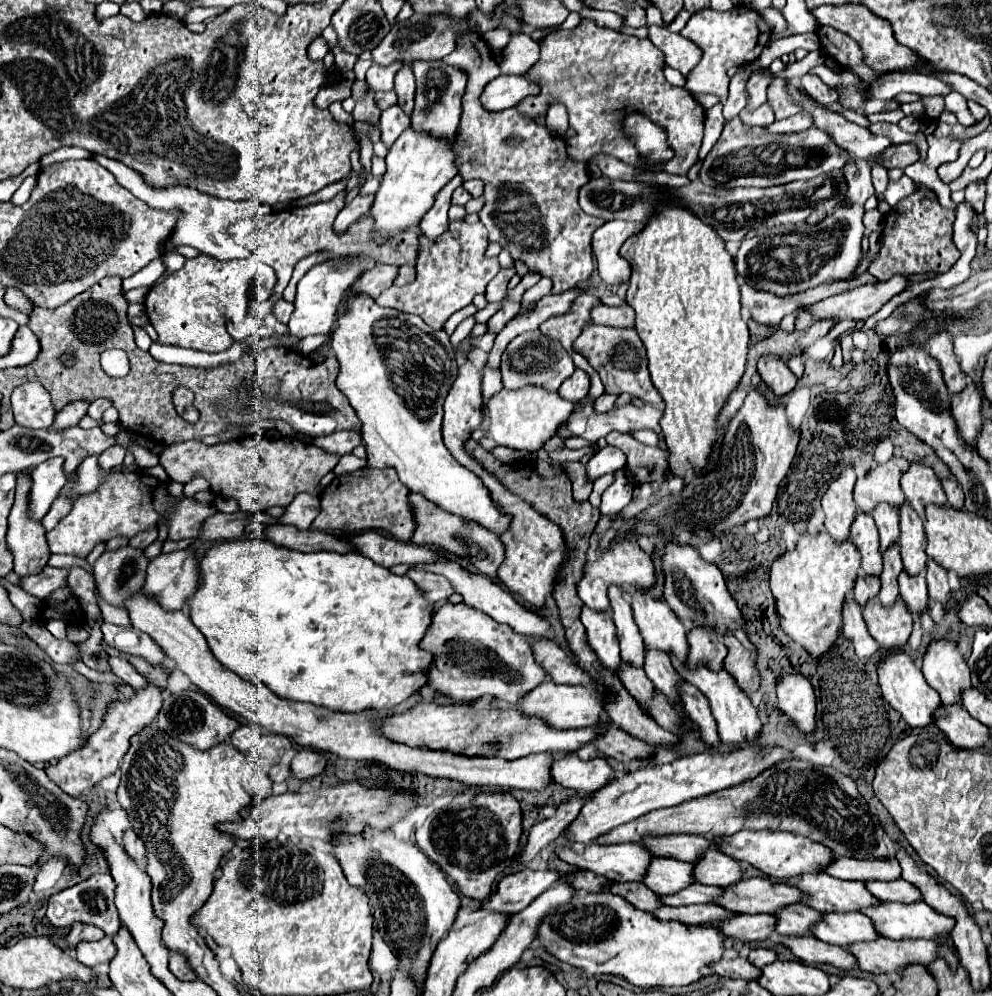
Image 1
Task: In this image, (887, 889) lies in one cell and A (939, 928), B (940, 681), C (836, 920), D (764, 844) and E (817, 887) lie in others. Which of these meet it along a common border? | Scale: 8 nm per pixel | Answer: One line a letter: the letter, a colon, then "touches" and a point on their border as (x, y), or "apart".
A: touches (900, 902)
B: apart
C: apart
D: apart
E: touches (870, 892)

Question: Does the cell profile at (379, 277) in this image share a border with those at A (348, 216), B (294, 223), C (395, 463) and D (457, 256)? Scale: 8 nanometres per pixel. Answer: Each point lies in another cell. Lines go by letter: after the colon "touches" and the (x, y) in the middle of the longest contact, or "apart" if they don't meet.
A: apart
B: touches (387, 263)
C: touches (362, 295)
D: touches (383, 290)

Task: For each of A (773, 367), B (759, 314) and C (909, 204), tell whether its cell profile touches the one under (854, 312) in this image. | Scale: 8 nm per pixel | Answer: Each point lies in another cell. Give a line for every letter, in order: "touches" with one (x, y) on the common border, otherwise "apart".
A: apart
B: touches (841, 291)
C: touches (892, 276)

